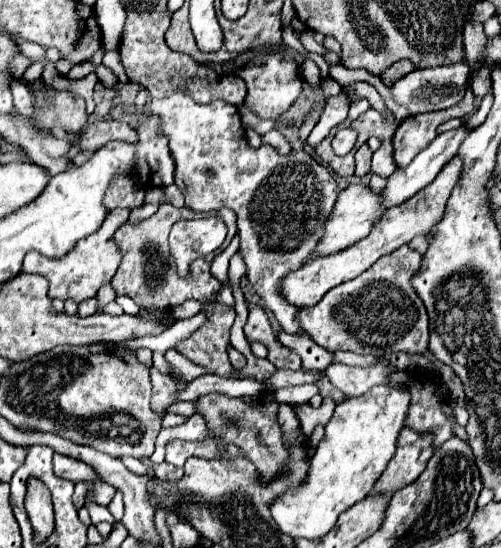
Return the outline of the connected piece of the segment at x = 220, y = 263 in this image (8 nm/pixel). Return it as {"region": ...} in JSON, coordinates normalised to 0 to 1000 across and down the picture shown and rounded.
{"region":[[[471,431],[463,436],[455,453],[439,462],[423,478],[421,484],[421,500],[437,511],[443,520],[461,522],[455,507],[455,489],[457,476],[461,469],[475,458],[477,454],[477,431]]]}

